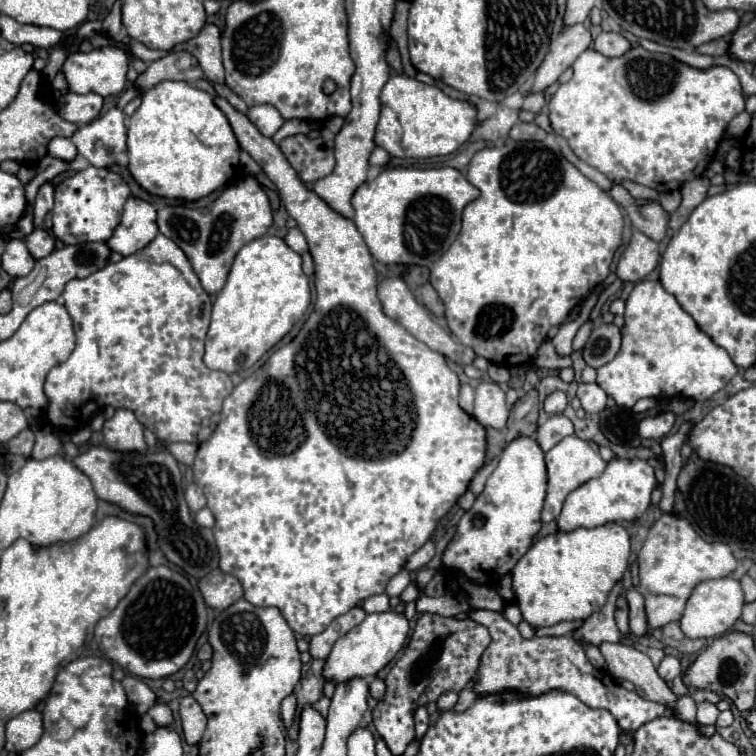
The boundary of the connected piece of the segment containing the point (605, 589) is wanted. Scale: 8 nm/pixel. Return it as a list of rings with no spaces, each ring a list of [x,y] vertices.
[[[606,523],[594,529],[578,527],[570,533],[558,531],[554,535],[538,539],[512,569],[512,589],[524,621],[528,621],[532,627],[550,627],[560,621],[588,619],[592,613],[604,607],[608,593],[622,579],[624,571],[628,569],[628,555],[630,555],[630,535],[618,523]]]

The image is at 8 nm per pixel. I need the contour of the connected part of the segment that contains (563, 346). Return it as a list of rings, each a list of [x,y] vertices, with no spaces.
[[[586,303],[584,309],[586,309],[586,311],[582,311],[574,321],[562,323],[560,329],[558,329],[558,333],[550,339],[552,345],[554,345],[554,349],[556,349],[556,353],[558,353],[560,357],[566,357],[566,355],[572,353],[572,339],[574,339],[576,331],[580,329],[580,325],[588,319],[588,313],[590,313],[590,309],[592,309],[592,303]]]

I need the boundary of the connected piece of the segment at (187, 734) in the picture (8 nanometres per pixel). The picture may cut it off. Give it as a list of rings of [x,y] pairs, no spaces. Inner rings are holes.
[[[188,695],[182,699],[180,703],[180,717],[182,717],[182,731],[184,731],[184,739],[190,745],[196,745],[206,729],[206,715],[202,711],[202,707],[198,705],[198,701]]]

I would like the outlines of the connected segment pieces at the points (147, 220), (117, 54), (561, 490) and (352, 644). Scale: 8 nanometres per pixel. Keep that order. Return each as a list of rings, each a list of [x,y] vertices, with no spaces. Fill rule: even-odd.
[[[130,197],[124,205],[122,221],[114,229],[114,233],[106,241],[106,245],[112,251],[126,257],[126,255],[132,255],[132,253],[144,249],[144,245],[148,245],[148,241],[152,241],[152,237],[156,237],[156,233],[158,233],[156,209],[144,199]]]
[[[102,47],[90,53],[72,53],[62,73],[74,93],[98,93],[102,97],[118,95],[126,89],[128,57],[122,49]]]
[[[572,435],[572,437],[564,437],[554,449],[550,449],[546,453],[546,467],[548,467],[548,493],[546,493],[544,509],[542,509],[542,523],[550,523],[550,521],[558,519],[568,493],[578,489],[586,481],[600,477],[604,467],[606,467],[606,463],[590,447],[590,443],[586,443],[586,441],[578,439],[576,435]]]
[[[390,609],[384,613],[366,615],[366,619],[360,625],[356,625],[352,631],[348,631],[344,637],[340,637],[334,643],[334,647],[326,659],[324,677],[334,683],[340,683],[340,681],[350,681],[352,677],[376,675],[404,647],[408,633],[410,633],[410,623],[404,613],[396,613]]]

